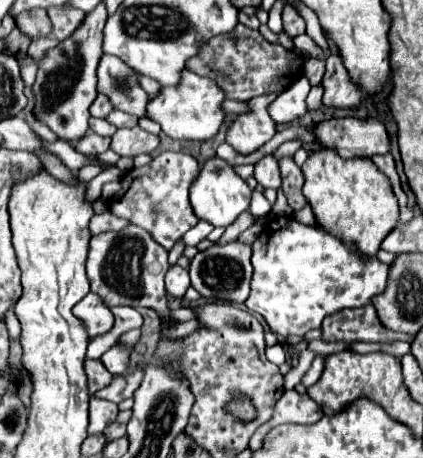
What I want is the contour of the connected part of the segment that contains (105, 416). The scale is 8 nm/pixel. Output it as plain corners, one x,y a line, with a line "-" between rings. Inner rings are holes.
90,398
90,426
88,434
104,432
118,416
118,406
114,402
106,402
102,398

